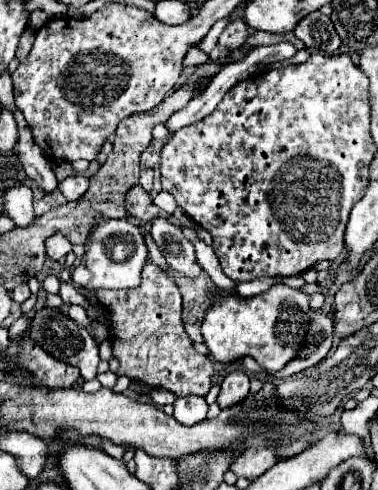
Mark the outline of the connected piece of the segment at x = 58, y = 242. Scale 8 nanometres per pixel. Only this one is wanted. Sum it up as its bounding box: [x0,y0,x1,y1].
[46,235,72,261]

